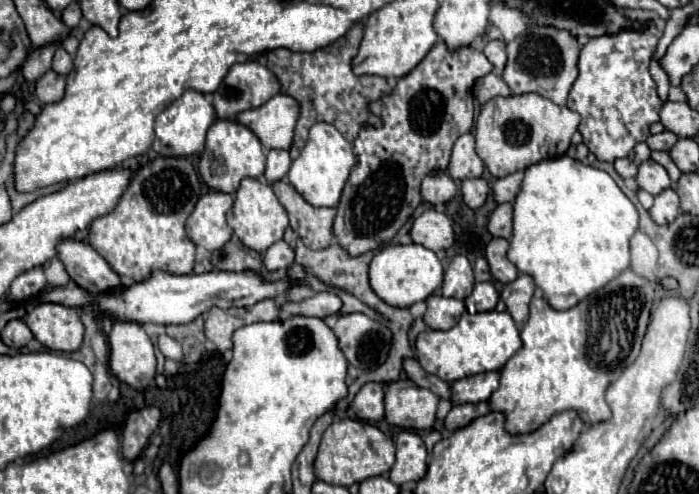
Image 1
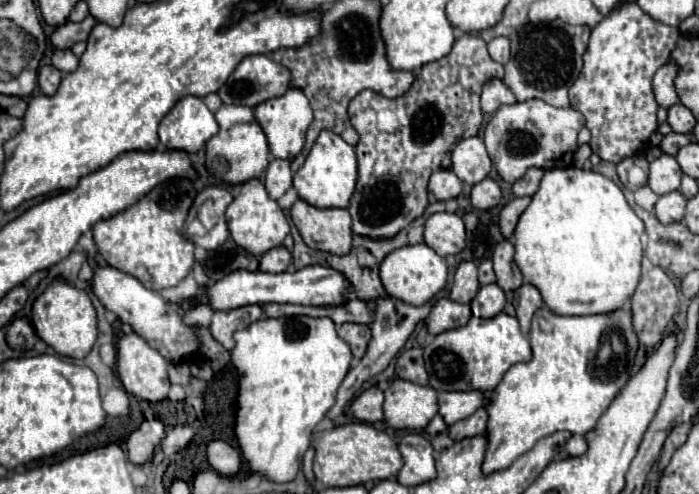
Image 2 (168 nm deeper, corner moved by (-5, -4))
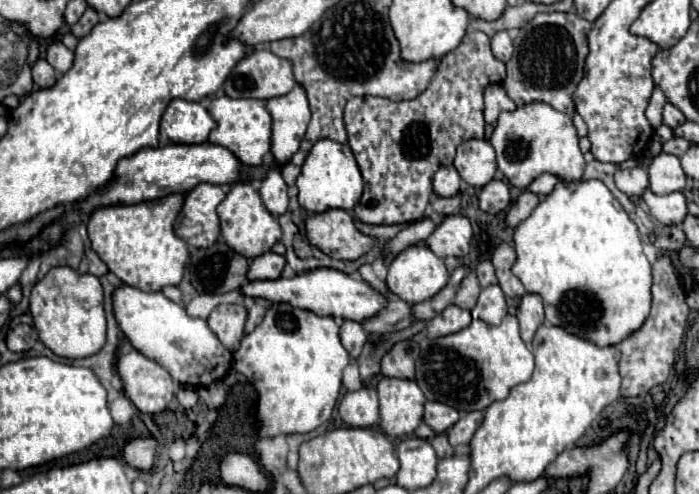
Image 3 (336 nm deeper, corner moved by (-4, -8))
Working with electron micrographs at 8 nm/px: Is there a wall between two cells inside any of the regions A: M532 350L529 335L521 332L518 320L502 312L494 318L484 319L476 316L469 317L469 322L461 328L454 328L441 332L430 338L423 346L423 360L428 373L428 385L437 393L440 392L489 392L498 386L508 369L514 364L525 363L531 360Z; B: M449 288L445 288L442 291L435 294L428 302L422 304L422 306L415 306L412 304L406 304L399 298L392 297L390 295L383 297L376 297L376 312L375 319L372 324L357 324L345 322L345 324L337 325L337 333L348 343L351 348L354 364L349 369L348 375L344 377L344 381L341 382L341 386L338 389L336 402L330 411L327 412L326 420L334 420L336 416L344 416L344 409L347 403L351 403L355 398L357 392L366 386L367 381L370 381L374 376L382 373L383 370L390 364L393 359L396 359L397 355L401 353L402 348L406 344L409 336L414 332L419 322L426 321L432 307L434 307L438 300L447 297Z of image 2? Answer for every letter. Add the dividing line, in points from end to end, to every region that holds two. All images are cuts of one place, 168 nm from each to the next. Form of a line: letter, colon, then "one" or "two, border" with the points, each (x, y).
A: one
B: two, border (370, 326), (370, 335), (366, 349), (355, 360)

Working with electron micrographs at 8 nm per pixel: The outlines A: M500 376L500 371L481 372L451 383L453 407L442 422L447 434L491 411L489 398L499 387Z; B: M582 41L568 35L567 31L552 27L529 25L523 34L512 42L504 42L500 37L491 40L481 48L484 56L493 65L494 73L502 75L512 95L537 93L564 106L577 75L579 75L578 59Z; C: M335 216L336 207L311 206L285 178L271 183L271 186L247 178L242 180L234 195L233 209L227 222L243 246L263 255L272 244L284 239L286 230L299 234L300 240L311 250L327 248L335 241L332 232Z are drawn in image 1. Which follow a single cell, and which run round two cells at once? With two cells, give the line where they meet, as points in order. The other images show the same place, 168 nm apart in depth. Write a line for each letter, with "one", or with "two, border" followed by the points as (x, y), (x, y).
A: two, border (488, 401), (479, 400), (476, 403), (465, 402), (453, 405)
B: two, border (506, 43), (507, 59), (501, 73)
C: two, border (271, 186), (270, 188), (286, 211), (289, 229)

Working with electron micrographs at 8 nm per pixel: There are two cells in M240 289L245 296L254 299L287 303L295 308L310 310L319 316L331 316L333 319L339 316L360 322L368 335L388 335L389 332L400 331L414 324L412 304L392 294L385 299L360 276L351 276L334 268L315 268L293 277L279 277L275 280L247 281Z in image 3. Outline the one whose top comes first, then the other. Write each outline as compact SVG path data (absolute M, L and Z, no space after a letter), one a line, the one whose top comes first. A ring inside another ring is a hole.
M315 268L293 277L279 277L275 280L247 281L241 288L245 296L264 299L272 303L287 303L295 308L310 310L319 316L331 316L333 319L343 318L363 322L375 316L388 299L371 288L360 276L351 276L334 268Z
M391 294L387 304L375 316L360 323L368 335L388 335L389 332L400 331L414 324L413 306Z

